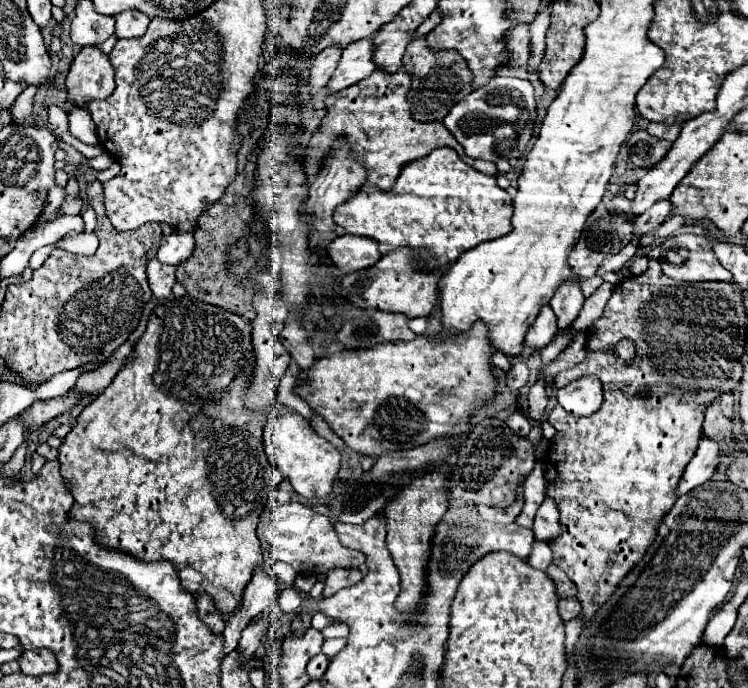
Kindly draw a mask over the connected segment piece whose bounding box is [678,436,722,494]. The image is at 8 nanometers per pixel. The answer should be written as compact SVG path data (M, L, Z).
M702 436L700 446L696 450L696 456L686 466L686 472L684 472L682 480L680 480L678 494L686 494L692 488L712 480L712 476L716 472L716 466L720 464L720 458L722 458L722 450L720 450L718 442L710 440L708 436Z

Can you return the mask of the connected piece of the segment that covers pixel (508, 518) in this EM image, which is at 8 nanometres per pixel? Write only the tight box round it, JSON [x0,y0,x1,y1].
[478,484,524,524]

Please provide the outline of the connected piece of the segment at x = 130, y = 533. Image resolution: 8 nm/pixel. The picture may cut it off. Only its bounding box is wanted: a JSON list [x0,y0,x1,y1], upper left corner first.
[58,296,284,614]

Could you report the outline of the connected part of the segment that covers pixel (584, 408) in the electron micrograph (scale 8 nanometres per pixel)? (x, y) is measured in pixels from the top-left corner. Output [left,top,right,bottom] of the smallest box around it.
[556,374,602,416]

